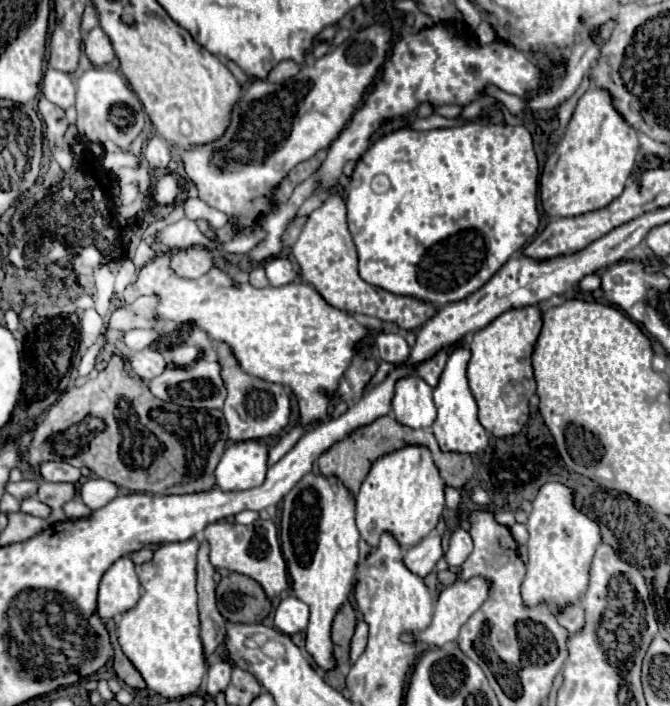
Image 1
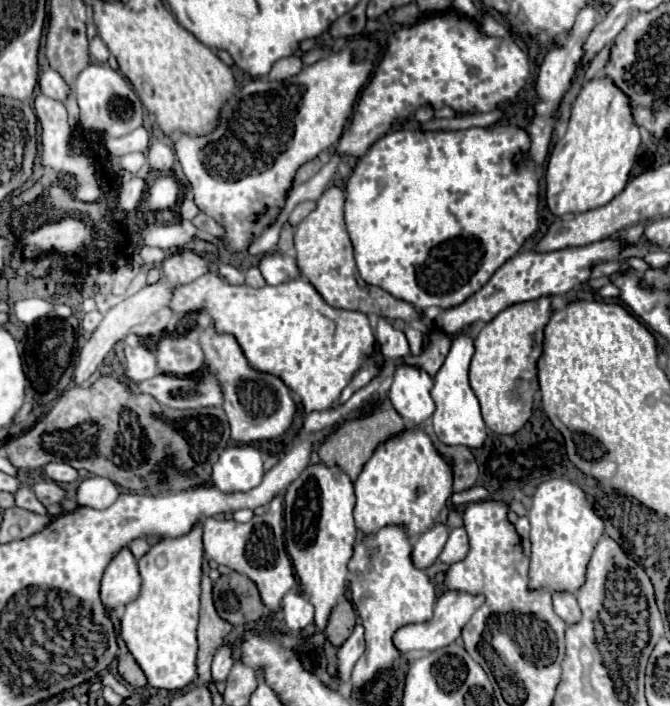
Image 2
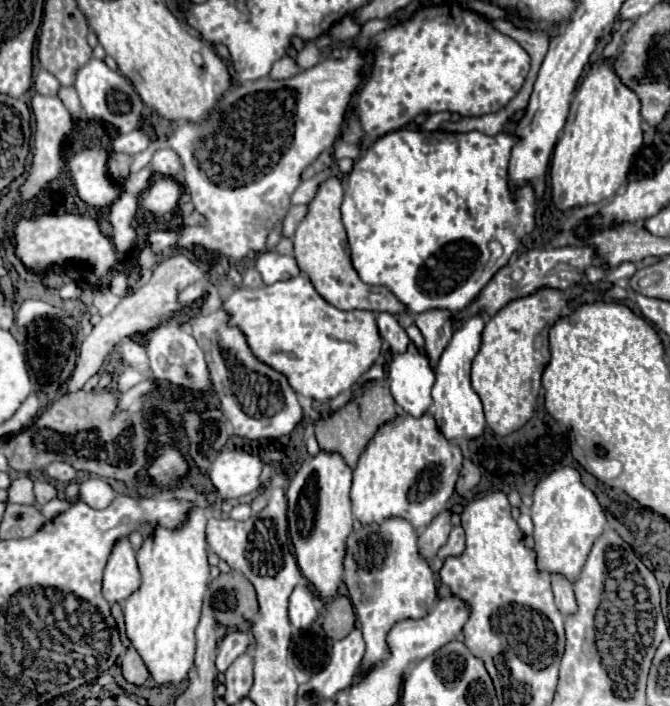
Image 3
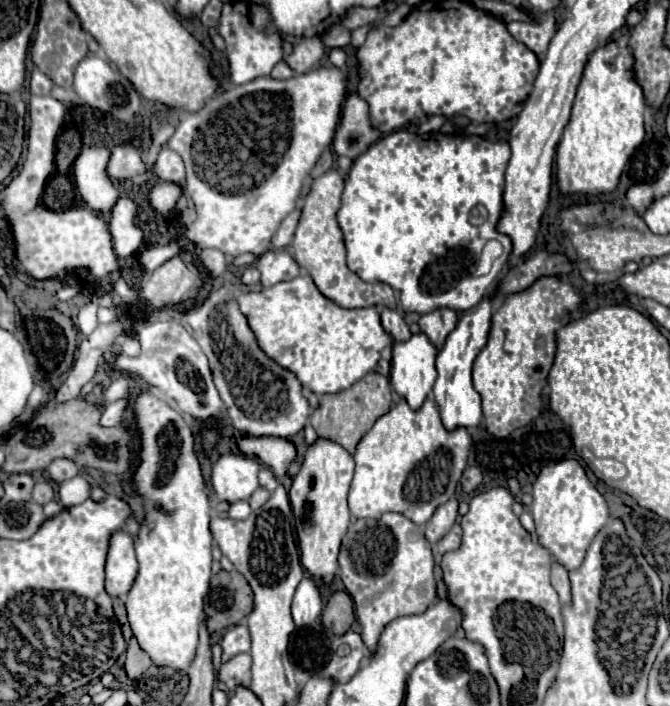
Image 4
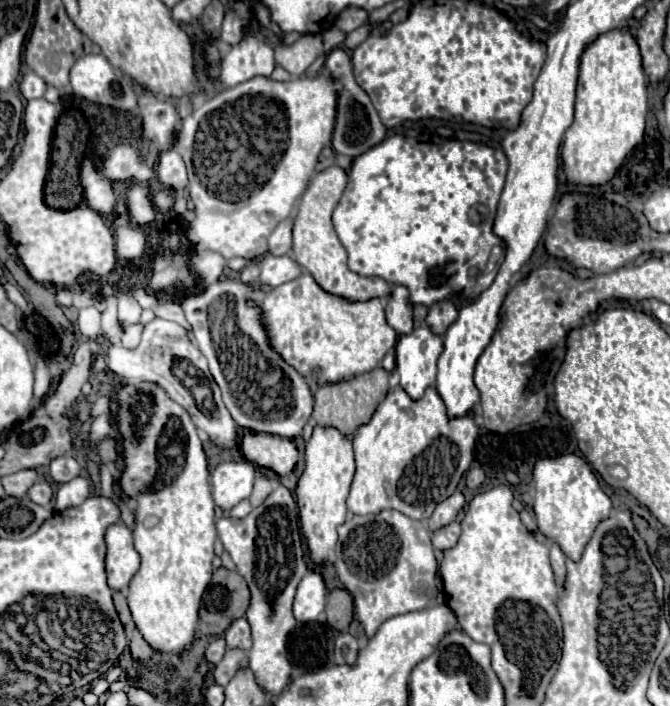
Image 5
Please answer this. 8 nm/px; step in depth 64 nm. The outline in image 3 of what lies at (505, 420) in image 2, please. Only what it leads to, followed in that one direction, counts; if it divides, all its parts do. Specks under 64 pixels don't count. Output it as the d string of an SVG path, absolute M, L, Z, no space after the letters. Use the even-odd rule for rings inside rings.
M540 288L534 294L508 302L488 320L480 352L472 362L472 388L484 404L486 424L494 434L508 436L532 418L540 378L550 360L548 332L562 318L564 306L568 306L568 300L562 290Z

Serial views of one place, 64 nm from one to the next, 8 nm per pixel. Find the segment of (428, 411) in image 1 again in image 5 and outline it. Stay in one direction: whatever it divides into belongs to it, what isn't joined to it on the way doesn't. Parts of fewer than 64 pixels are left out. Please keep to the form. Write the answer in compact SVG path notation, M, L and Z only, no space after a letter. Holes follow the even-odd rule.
M428 324L398 338L396 372L400 374L400 386L414 400L436 382L436 360L440 358L440 348L444 348L444 338L442 334L432 332Z

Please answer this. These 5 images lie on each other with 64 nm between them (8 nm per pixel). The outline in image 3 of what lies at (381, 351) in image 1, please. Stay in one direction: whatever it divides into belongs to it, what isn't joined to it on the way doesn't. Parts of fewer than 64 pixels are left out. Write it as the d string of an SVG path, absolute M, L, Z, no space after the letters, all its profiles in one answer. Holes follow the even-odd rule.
M380 312L376 322L378 322L380 336L382 336L382 340L386 342L386 346L390 348L390 352L392 352L392 354L404 352L406 346L410 344L410 338L408 338L406 330L400 326L400 322L396 320L396 316L390 314L390 312Z

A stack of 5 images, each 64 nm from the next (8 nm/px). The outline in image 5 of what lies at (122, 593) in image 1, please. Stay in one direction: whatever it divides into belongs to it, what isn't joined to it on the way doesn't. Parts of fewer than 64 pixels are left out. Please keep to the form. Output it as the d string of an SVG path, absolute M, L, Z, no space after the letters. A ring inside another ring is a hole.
M116 522L106 532L106 572L108 584L114 590L122 590L130 584L140 566L140 554L134 548L132 530L124 522Z

